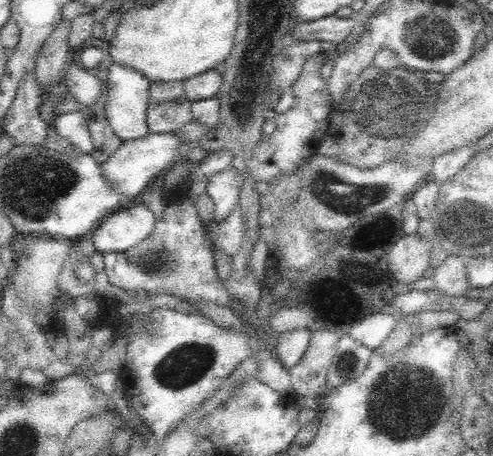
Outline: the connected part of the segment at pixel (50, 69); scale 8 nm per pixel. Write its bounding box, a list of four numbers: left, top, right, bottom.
[33,20,72,91]

